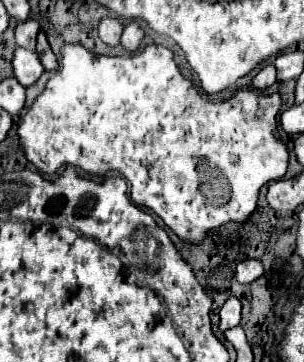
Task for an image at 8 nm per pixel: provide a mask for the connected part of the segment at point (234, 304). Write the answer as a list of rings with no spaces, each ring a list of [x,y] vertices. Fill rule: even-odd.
[[[230,297],[224,307],[220,309],[220,333],[224,333],[230,327],[236,327],[240,323],[240,301],[236,297]]]

